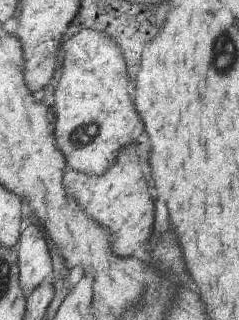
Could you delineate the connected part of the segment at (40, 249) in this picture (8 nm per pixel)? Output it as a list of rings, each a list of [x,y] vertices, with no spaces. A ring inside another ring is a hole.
[[[33,224],[25,226],[22,238],[19,239],[17,252],[19,284],[28,297],[41,282],[45,281],[45,278],[49,278],[49,274],[52,274],[51,256],[43,232]]]

